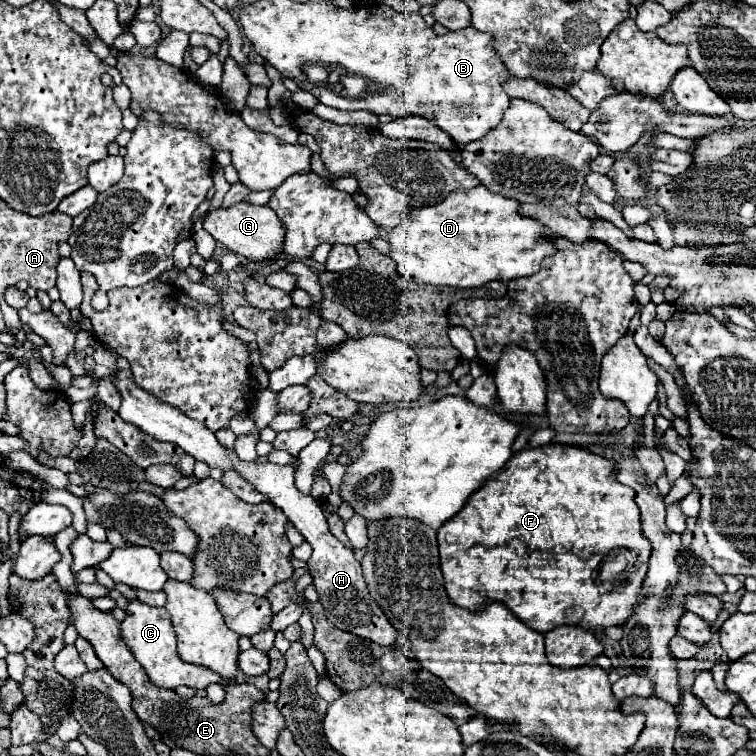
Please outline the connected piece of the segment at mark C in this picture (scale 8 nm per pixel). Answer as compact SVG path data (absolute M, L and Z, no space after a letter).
M130 600L128 608L126 608L126 618L120 622L120 636L128 644L128 648L136 656L136 660L142 664L142 668L146 670L150 682L160 688L174 690L174 688L186 684L194 690L202 690L212 682L226 684L226 680L222 680L212 670L200 668L196 664L188 664L176 654L176 634L174 634L172 620L170 620L170 614L166 612L166 608L154 608L144 602Z

